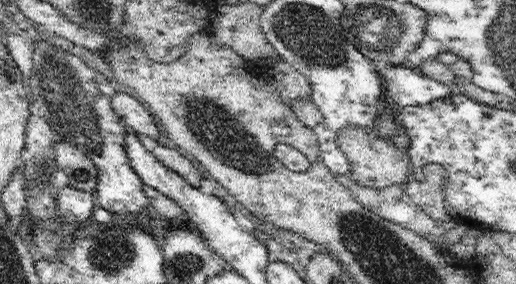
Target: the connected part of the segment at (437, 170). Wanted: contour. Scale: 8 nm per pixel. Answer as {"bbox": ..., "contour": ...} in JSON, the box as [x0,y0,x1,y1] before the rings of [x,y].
{"bbox":[406,163,451,221],"contour":[[[427,163],[422,169],[424,181],[414,180],[406,182],[406,194],[412,202],[418,202],[421,210],[429,215],[433,220],[451,221],[451,215],[448,215],[443,203],[445,192],[445,169],[439,163]]]}

